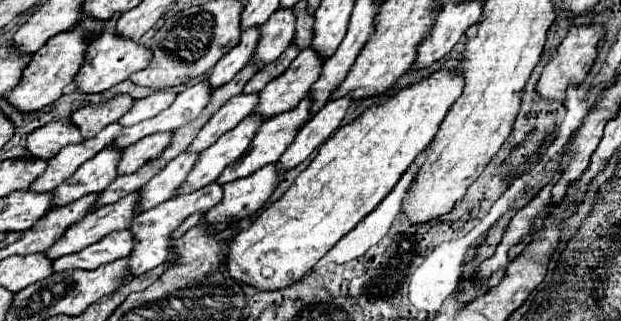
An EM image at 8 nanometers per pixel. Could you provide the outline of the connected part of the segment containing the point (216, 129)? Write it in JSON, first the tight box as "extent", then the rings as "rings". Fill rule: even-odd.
{"extent":[190,92,258,152],"rings":[[[258,92],[252,94],[238,94],[234,98],[230,98],[206,124],[204,128],[198,132],[196,140],[190,144],[190,152],[202,152],[208,146],[212,146],[222,134],[230,132],[232,128],[236,128],[236,124],[240,120],[244,120],[248,114],[254,112],[256,104],[258,104]]]}

